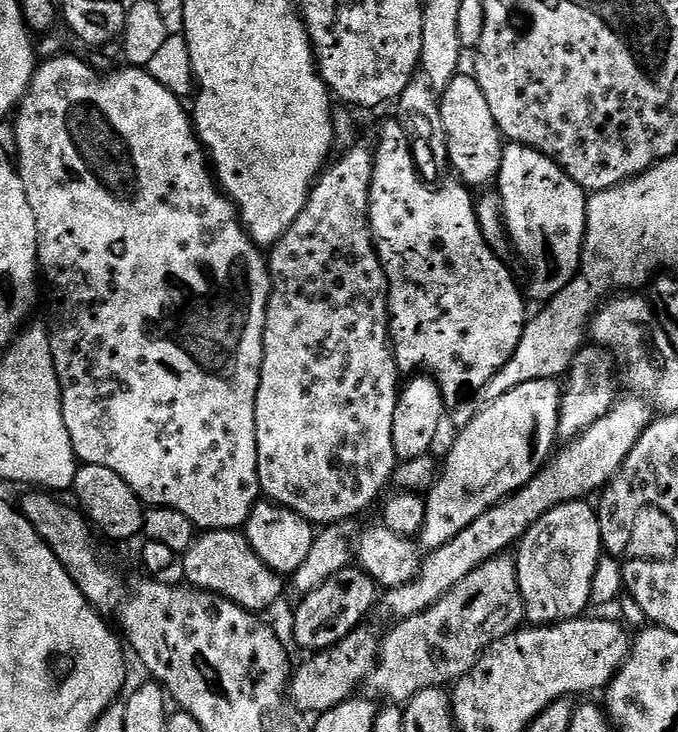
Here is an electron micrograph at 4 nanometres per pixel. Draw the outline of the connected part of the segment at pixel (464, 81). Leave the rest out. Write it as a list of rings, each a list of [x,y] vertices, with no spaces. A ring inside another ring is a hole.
[[[456,75],[439,95],[442,126],[446,126],[446,146],[450,146],[448,162],[451,171],[457,172],[455,175],[469,189],[484,190],[497,183],[506,141],[500,134],[498,122],[494,122],[494,113],[486,102],[486,94],[482,94],[482,86],[478,86],[475,75],[464,75]]]

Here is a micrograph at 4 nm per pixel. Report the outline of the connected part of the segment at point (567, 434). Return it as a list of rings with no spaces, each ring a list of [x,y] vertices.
[[[585,346],[576,353],[562,384],[560,429],[558,431],[561,441],[576,439],[587,428],[594,426],[598,418],[602,418],[611,410],[612,405],[618,399],[616,380],[618,384],[618,364],[608,349],[599,346]]]

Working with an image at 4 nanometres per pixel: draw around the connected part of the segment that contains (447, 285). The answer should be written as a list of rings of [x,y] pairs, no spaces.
[[[395,119],[388,120],[380,128],[380,137],[374,143],[374,174],[370,182],[370,202],[368,203],[368,221],[372,227],[372,238],[376,242],[376,252],[380,256],[380,262],[384,272],[388,276],[388,312],[389,312],[389,341],[392,345],[392,353],[396,360],[396,367],[407,374],[426,373],[431,376],[443,394],[443,400],[447,407],[455,408],[478,394],[489,384],[489,380],[508,363],[518,342],[521,341],[525,326],[528,321],[524,298],[516,286],[515,280],[510,276],[504,262],[496,256],[495,252],[485,242],[480,227],[477,224],[475,203],[471,191],[461,182],[455,179],[447,179],[439,185],[429,185],[416,173],[412,148],[408,145],[408,135],[404,133],[404,127]]]

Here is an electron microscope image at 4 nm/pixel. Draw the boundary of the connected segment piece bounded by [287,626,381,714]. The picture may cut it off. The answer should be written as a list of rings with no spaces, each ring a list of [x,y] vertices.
[[[368,626],[356,628],[346,638],[342,638],[333,648],[317,652],[307,657],[305,664],[296,664],[290,677],[287,695],[304,712],[319,714],[328,712],[334,706],[353,699],[356,687],[363,685],[369,673],[380,659],[381,637],[375,636]]]

